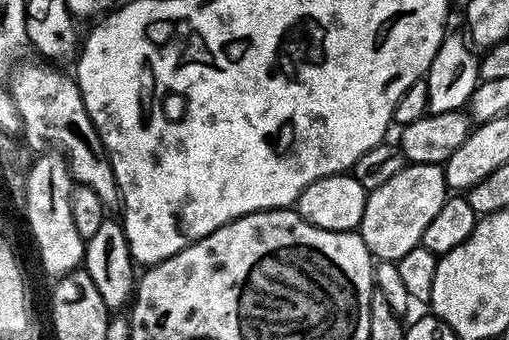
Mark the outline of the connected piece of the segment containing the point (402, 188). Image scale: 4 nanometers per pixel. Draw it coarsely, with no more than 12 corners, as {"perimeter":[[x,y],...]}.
{"perimeter":[[406,164],[368,193],[357,233],[378,261],[422,243],[449,187]]}

